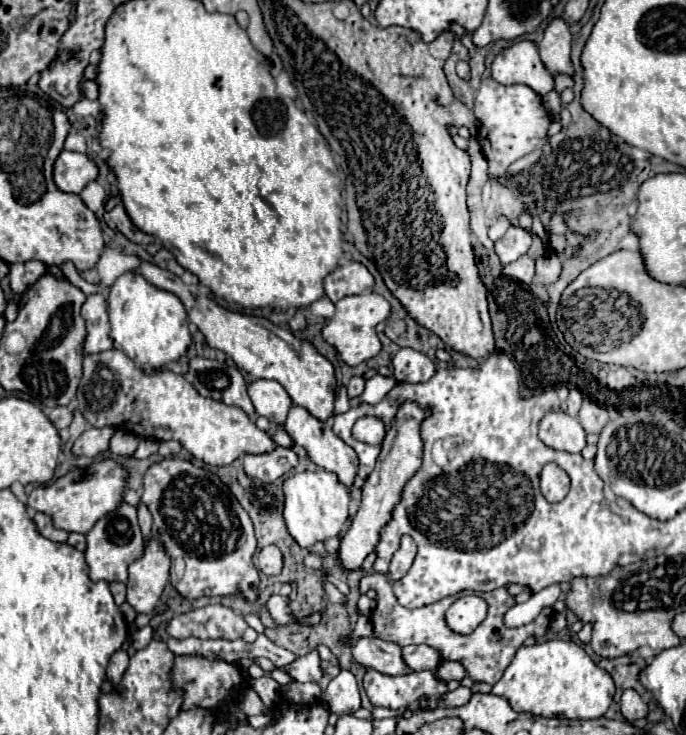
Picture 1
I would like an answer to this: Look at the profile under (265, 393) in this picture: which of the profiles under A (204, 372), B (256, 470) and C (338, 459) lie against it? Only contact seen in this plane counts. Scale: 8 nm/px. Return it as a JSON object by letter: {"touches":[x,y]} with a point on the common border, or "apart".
{"A":{"touches":[250,400]},"B":"apart","C":{"touches":[286,414]}}

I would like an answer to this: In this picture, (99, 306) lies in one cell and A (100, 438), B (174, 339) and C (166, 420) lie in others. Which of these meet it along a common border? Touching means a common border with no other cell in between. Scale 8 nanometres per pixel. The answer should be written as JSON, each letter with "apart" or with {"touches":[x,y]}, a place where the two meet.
{"A":"apart","B":{"touches":[109,323]},"C":{"touches":[100,352]}}

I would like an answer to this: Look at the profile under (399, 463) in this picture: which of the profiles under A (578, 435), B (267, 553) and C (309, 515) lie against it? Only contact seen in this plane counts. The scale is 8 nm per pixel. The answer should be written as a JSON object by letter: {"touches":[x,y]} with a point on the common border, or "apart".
{"A":"apart","B":"apart","C":{"touches":[345,529]}}

